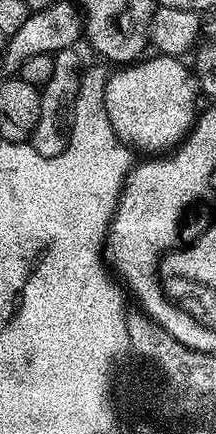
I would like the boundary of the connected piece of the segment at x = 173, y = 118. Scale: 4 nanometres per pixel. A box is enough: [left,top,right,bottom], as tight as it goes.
[105,56,199,154]

